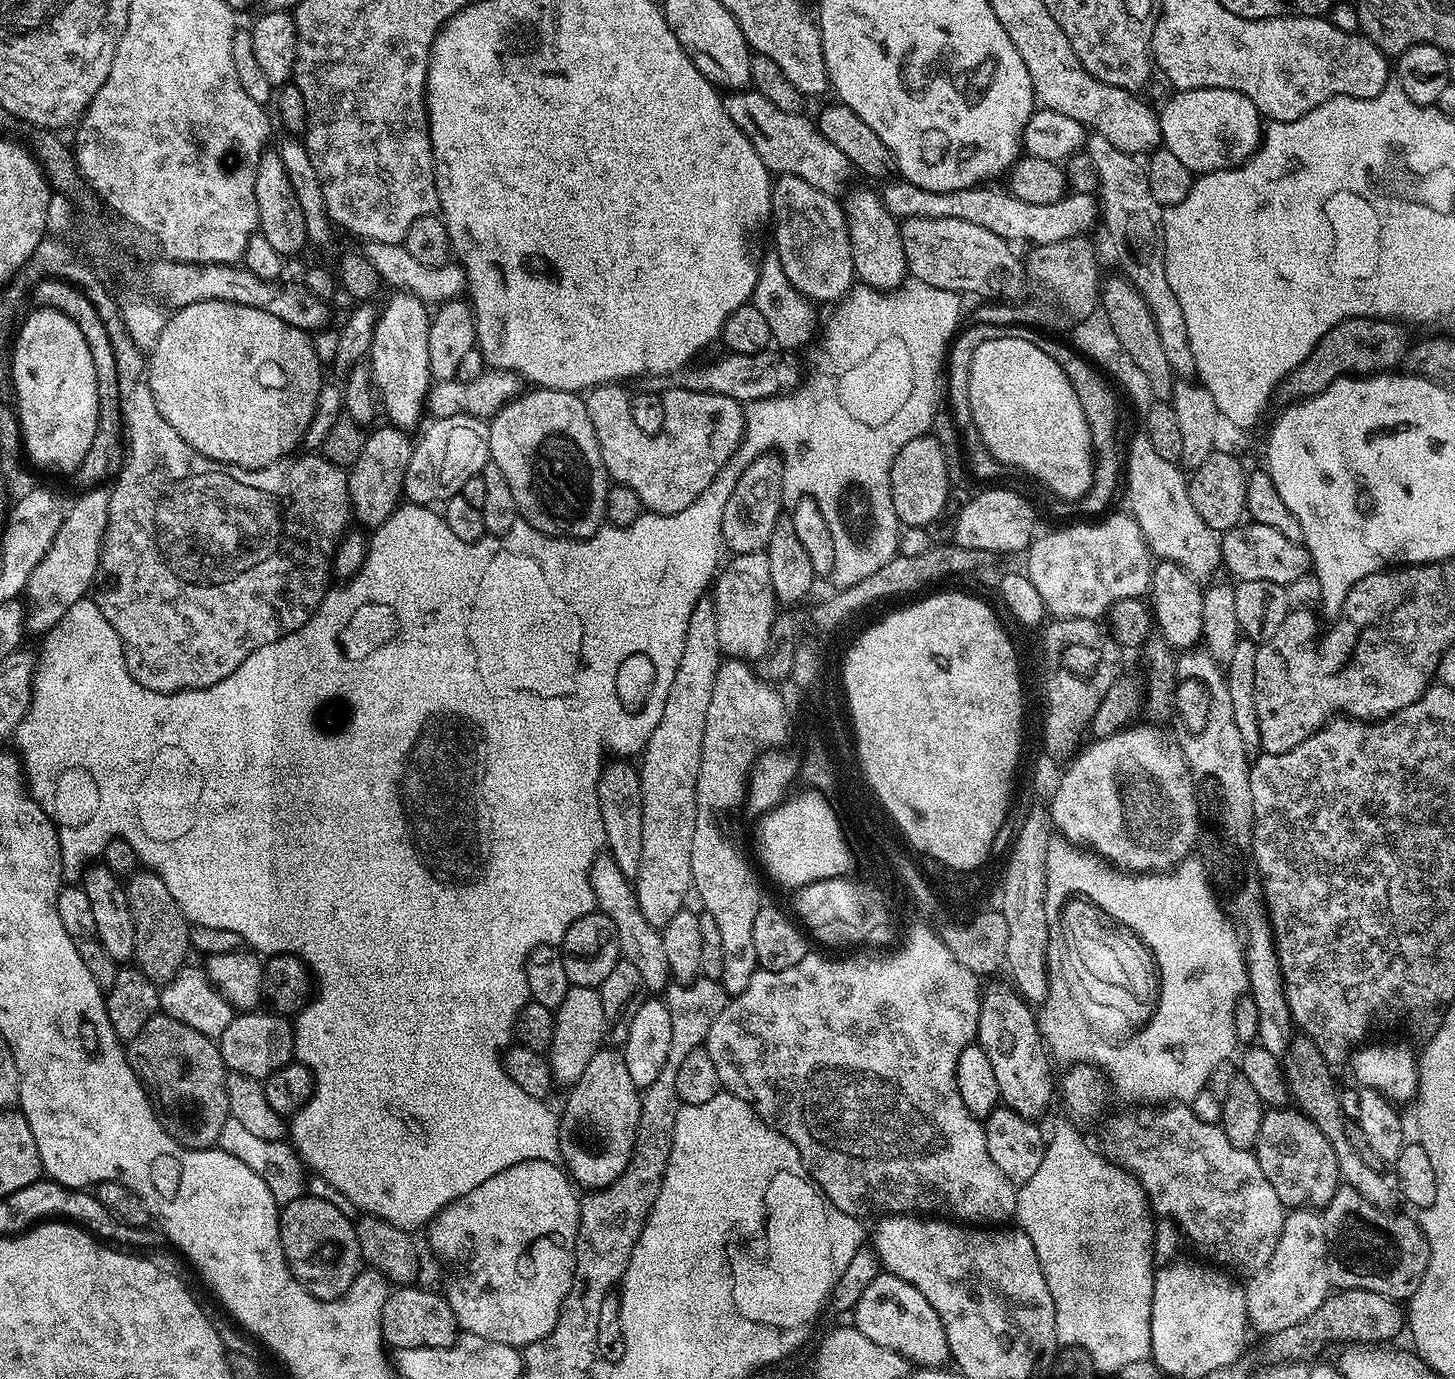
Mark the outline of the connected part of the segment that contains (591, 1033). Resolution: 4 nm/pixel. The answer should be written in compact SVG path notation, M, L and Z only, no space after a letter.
M586 986L569 987L562 1006L555 1009L554 1015L554 1038L548 1047L546 1059L552 1067L553 1081L557 1085L571 1086L578 1078L582 1078L582 1070L590 1066L590 1058L594 1058L594 1054L598 1054L598 1050L604 1044L606 1014L602 1014L600 989Z

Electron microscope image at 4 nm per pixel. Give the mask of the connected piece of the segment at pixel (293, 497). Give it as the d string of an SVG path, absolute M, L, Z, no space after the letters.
M147 382L138 383L129 392L123 393L120 409L124 415L126 451L124 464L116 473L110 488L108 525L94 581L96 605L98 610L102 610L106 622L114 626L114 634L118 634L122 642L126 670L134 682L138 682L138 686L146 686L146 690L155 692L185 692L191 688L214 686L214 682L222 682L222 678L234 674L234 670L238 670L238 666L242 666L242 662L246 662L254 650L298 630L316 613L325 592L329 591L328 579L334 576L332 560L336 557L336 548L350 528L348 472L320 454L293 454L265 468L239 468L233 464L214 462L198 454L198 450L190 447L178 435L178 430L174 430L174 426L170 426L170 422L158 414L158 405L154 402L154 394L150 394Z

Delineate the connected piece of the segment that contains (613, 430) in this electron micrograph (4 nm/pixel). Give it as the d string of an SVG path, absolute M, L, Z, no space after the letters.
M619 383L598 384L587 393L584 405L590 414L590 422L596 431L598 446L602 454L602 462L608 471L609 481L630 486L634 494L643 502L649 513L658 516L673 516L678 510L686 510L710 482L728 464L728 459L739 448L744 437L745 405L734 398L726 398L726 394L710 394L698 390L669 387L663 393L666 406L666 422L657 436L638 430L632 413L632 401L629 393L624 393Z

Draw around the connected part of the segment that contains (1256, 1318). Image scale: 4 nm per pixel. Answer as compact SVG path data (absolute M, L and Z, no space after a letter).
M1294 1208L1285 1215L1282 1234L1270 1262L1262 1270L1247 1277L1244 1293L1248 1322L1263 1334L1286 1330L1286 1326L1298 1326L1330 1295L1328 1267L1326 1266L1326 1230L1319 1211L1310 1208Z

